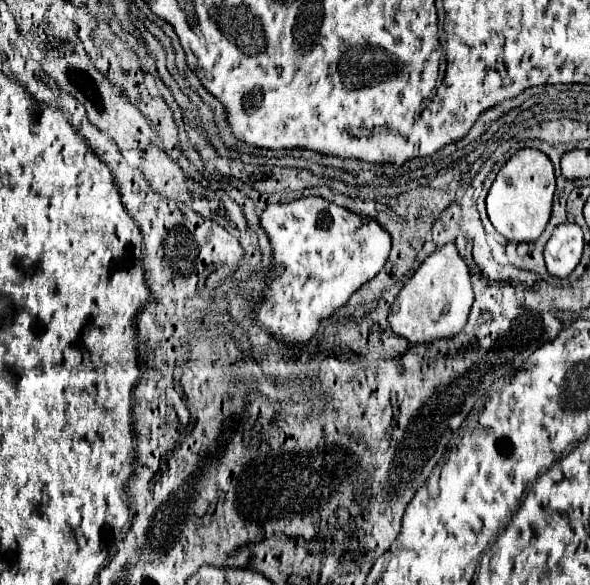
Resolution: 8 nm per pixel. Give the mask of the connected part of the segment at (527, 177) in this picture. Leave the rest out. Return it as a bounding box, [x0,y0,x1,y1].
[487,149,555,243]

